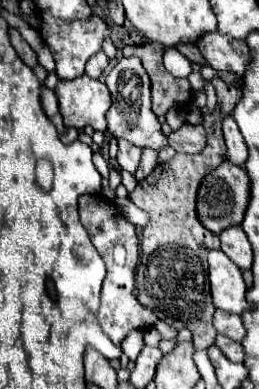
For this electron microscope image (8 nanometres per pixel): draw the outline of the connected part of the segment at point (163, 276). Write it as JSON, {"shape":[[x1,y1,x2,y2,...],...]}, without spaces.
{"shape":[[214,78,212,84,218,94,218,106,216,112,202,122,208,138,206,148,200,154,176,154,172,160,158,164,152,174,140,180,136,190,130,194,130,200,140,210,150,214,150,224,142,230,140,238,142,254,136,268,138,300,152,308,158,318,172,328,188,328,194,334,196,348,210,348,216,338,216,330,212,326,212,314,216,308,210,296,206,254,212,248,220,248,220,238,210,232,198,218,196,194,204,176,224,162,226,144,222,138,222,120,232,114,234,106,242,98,240,88,226,84,220,78]]}

